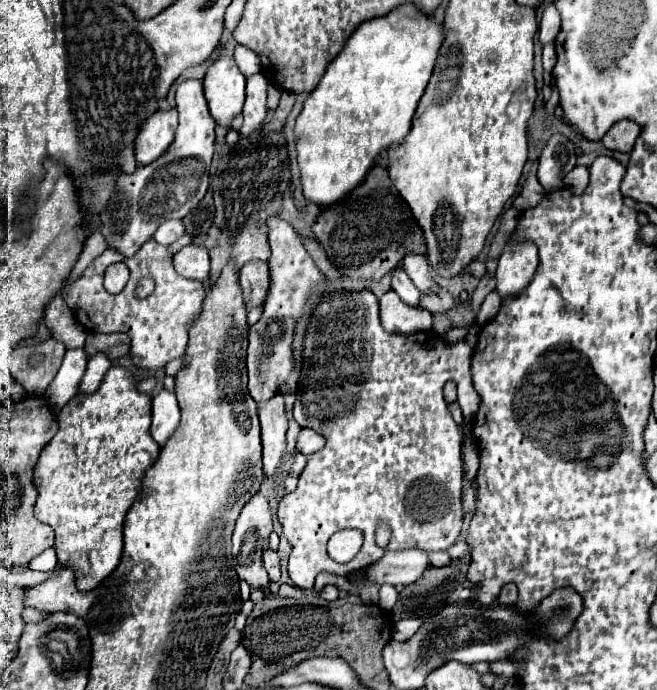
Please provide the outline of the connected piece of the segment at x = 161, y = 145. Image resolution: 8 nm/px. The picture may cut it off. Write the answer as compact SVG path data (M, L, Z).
M159 110L151 116L139 132L139 146L135 146L135 158L141 166L155 162L175 140L177 110Z

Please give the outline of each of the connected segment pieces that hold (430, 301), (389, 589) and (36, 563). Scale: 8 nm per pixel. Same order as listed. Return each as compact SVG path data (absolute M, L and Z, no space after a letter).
M439 290L439 294L423 294L423 308L431 314L449 314L455 304L457 300L447 290Z
M383 584L383 586L379 588L379 606L381 606L381 608L391 610L391 608L395 606L397 600L399 600L399 594L397 594L395 586L391 586L391 584Z
M47 548L45 552L41 552L39 556L35 556L33 558L33 562L29 564L29 568L31 570L43 570L43 572L47 572L47 570L53 570L57 566L57 554L55 554L55 550L53 548Z

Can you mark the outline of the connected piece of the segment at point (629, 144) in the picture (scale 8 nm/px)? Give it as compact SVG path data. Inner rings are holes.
M619 120L617 124L611 126L611 130L603 136L603 144L609 150L619 150L619 152L631 152L637 138L641 136L641 126L633 120Z

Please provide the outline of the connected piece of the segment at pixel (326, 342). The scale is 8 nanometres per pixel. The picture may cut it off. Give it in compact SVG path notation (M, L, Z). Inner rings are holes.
M345 292L345 294L333 294L329 298L325 298L317 308L315 314L311 318L309 324L309 332L305 338L305 350L303 350L303 370L301 370L301 378L299 378L299 390L297 390L297 402L293 408L293 416L299 422L301 428L313 428L319 434L323 434L327 438L327 444L309 456L309 462L305 466L305 470L299 476L299 486L295 488L295 492L289 492L281 498L279 502L279 522L283 526L283 534L287 536L287 540L293 546L293 552L289 556L289 574L291 574L291 582L297 588L313 588L313 582L321 570L333 572L333 574L341 574L347 576L351 572L363 570L365 566L375 564L379 558L383 558L383 554L387 550L405 550L405 548L419 548L419 550L447 550L451 544L457 542L457 536L461 532L461 524L463 524L463 508L461 508L461 490L463 490L463 460L461 460L461 432L457 428L457 424L451 420L451 412L443 400L443 384L447 380L455 380L457 382L457 390L459 390L459 405L462 409L464 418L474 418L481 404L481 396L477 394L475 386L473 386L473 378L471 378L471 350L465 344L465 340L457 342L455 346L447 346L445 342L441 342L437 338L437 334L431 332L417 332L411 336L401 336L401 334L389 334L381 328L379 324L379 308L377 308L377 300L371 292ZM385 522L391 528L391 540L387 544L387 548L377 546L375 542L375 532L377 532L377 524ZM345 528L357 528L363 532L365 542L359 550L359 554L347 562L347 564L337 564L333 560L329 560L327 554L327 542L329 538Z

